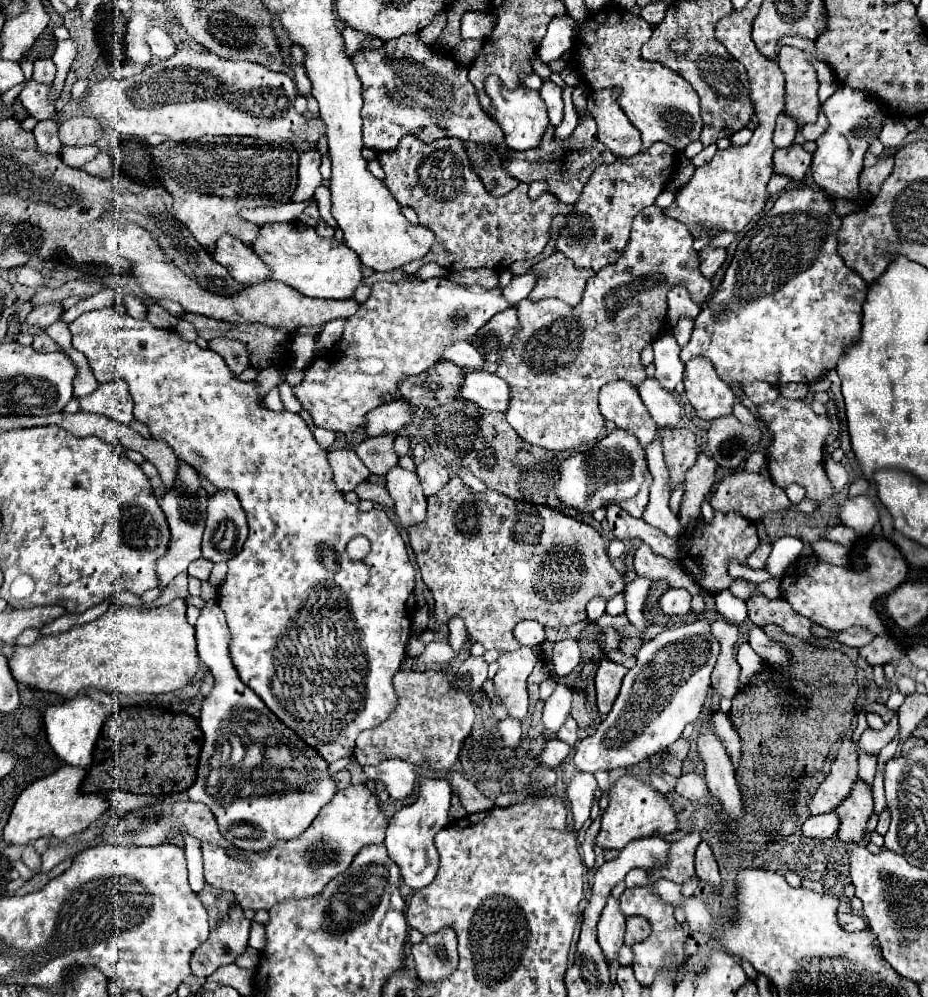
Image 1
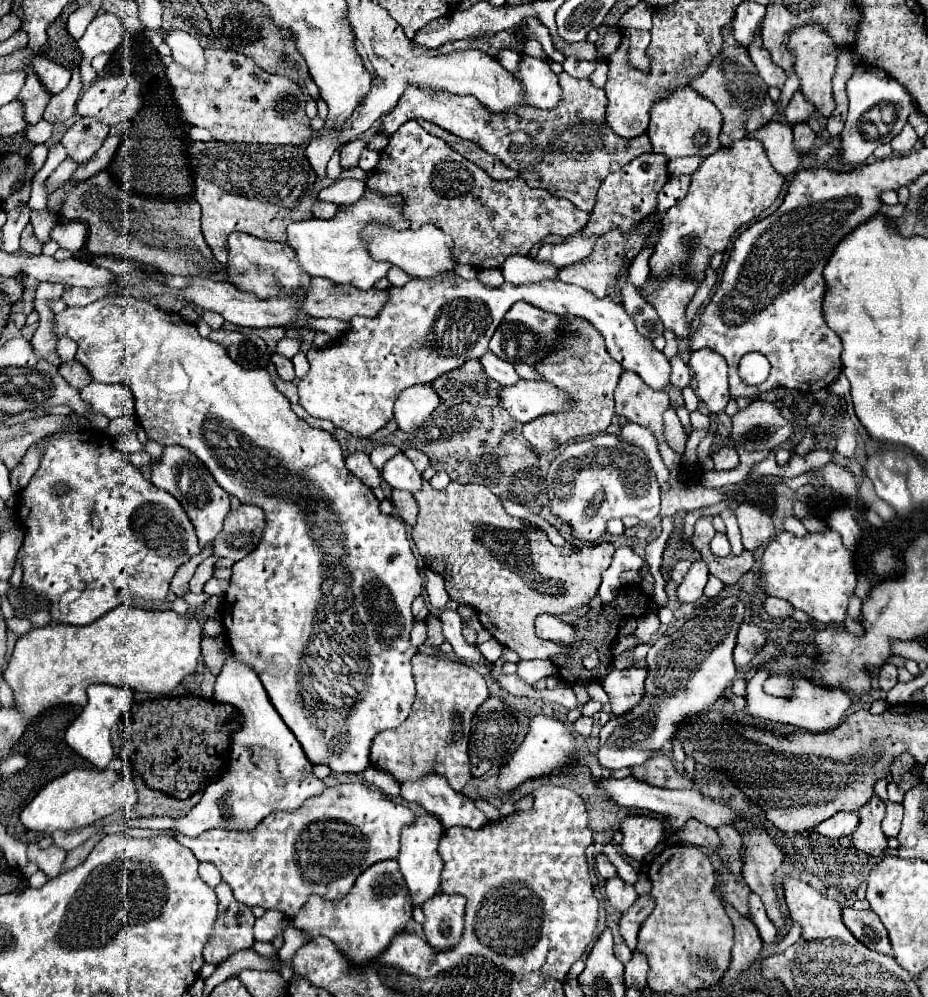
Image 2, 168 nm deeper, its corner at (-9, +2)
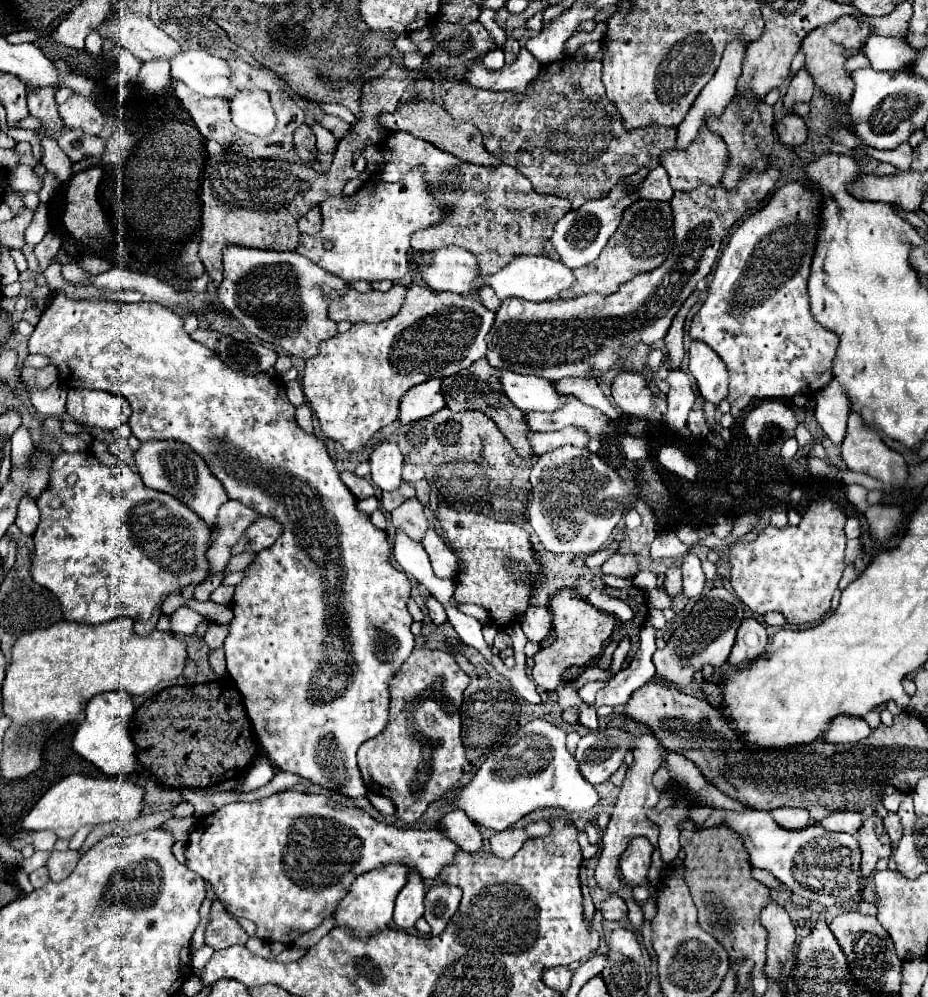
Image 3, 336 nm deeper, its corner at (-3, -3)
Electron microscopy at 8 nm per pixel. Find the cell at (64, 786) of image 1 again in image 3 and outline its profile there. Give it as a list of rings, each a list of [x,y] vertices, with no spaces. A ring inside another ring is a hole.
[[[70,774],[56,782],[22,820],[22,828],[28,832],[52,830],[58,838],[72,838],[78,828],[86,824],[104,824],[114,820],[134,820],[142,810],[144,788],[126,778],[88,778],[82,774]]]

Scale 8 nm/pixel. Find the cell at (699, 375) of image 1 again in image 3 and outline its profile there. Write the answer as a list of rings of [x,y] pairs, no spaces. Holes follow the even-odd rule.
[[[692,342],[688,354],[690,354],[690,374],[696,378],[700,396],[706,402],[718,406],[728,392],[728,372],[724,362],[710,346],[704,346],[702,342]]]

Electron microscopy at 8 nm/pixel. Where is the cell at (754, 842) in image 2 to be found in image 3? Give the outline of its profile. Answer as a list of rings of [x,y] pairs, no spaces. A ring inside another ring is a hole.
[[[768,896],[766,906],[760,912],[762,926],[768,930],[768,958],[766,958],[766,974],[774,980],[780,980],[780,966],[792,954],[796,944],[794,924],[788,912],[776,904],[772,896]]]

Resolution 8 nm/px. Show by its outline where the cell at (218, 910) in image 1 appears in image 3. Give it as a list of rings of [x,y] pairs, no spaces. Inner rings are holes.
[[[214,900],[208,924],[206,924],[206,944],[214,950],[224,950],[234,944],[246,944],[248,934],[238,924],[238,918],[232,916],[220,900]]]

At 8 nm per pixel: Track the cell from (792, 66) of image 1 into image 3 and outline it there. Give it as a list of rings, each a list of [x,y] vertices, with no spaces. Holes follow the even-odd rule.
[[[842,16],[832,24],[820,26],[812,32],[808,32],[808,36],[802,40],[800,48],[806,56],[806,64],[804,68],[808,70],[808,74],[812,76],[816,88],[832,98],[836,98],[840,104],[848,104],[852,98],[852,80],[850,74],[844,70],[844,60],[850,58],[852,54],[860,52],[866,38],[870,36],[870,30],[866,26],[860,28],[860,24],[856,22],[856,18],[852,16]]]

